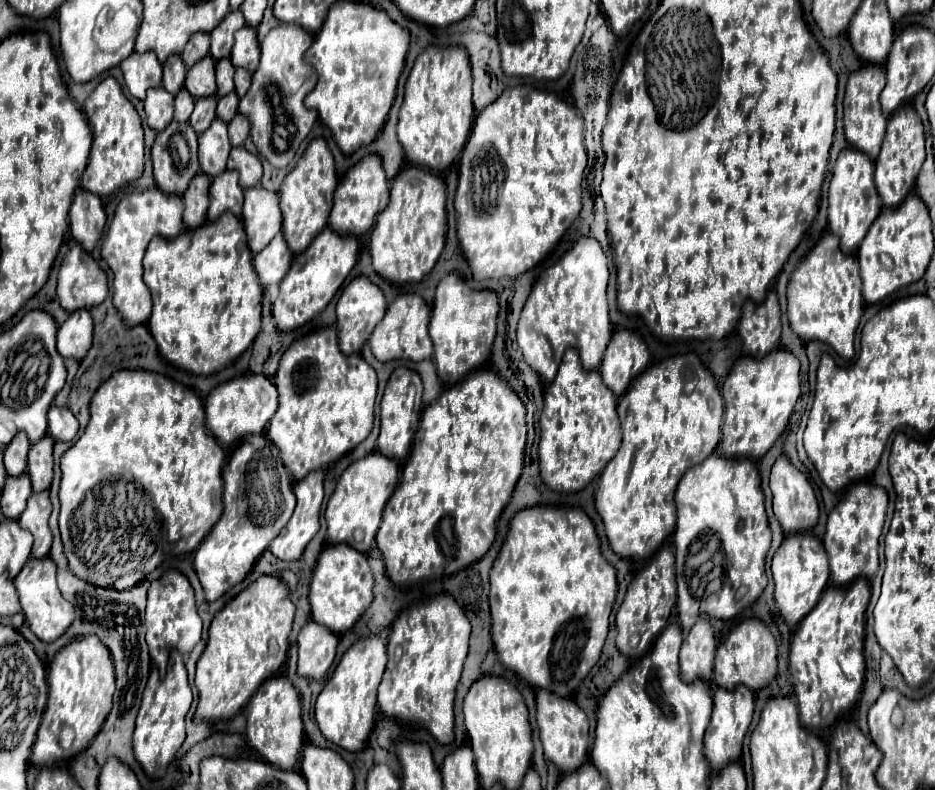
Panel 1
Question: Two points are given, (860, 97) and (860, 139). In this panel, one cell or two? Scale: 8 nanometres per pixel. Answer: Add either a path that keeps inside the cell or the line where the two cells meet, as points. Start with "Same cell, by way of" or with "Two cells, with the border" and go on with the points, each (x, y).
Same cell, by way of (864, 131)

